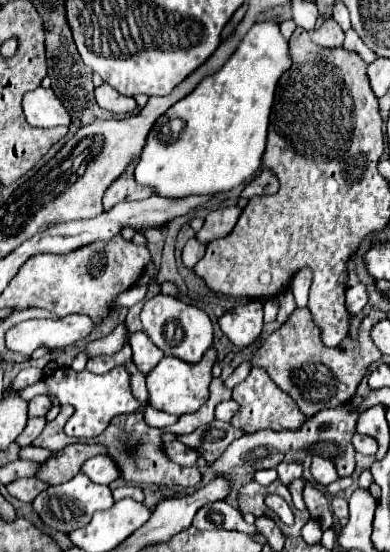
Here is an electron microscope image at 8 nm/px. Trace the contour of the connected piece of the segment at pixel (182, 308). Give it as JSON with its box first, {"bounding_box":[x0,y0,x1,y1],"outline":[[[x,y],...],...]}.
{"bounding_box":[141,295,214,363],"outline":[[[155,295],[145,301],[145,307],[141,311],[141,323],[143,331],[165,355],[173,355],[189,363],[201,361],[203,353],[213,345],[214,330],[209,315],[195,305],[179,301],[173,295]]]}

